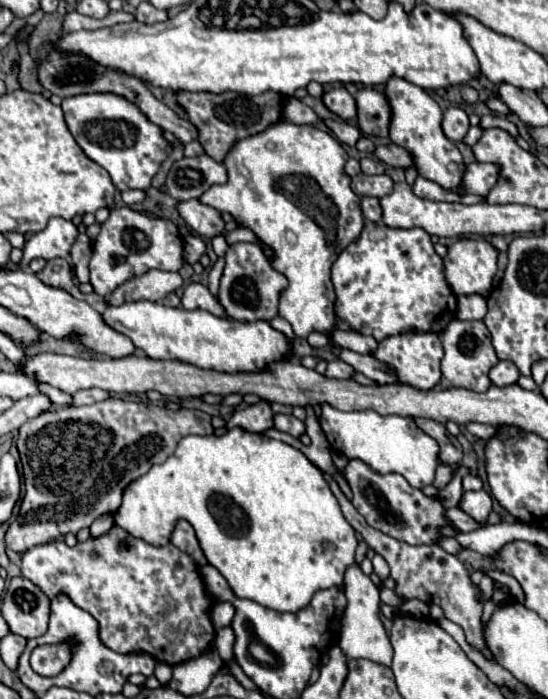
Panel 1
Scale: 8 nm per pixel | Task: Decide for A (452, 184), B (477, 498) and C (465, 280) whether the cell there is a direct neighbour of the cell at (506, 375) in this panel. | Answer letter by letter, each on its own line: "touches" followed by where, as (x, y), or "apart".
A: apart
B: apart
C: apart

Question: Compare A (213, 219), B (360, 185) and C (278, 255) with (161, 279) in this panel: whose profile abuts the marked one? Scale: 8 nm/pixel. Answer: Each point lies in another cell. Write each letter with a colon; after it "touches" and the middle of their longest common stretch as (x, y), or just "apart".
A: apart
B: apart
C: apart

